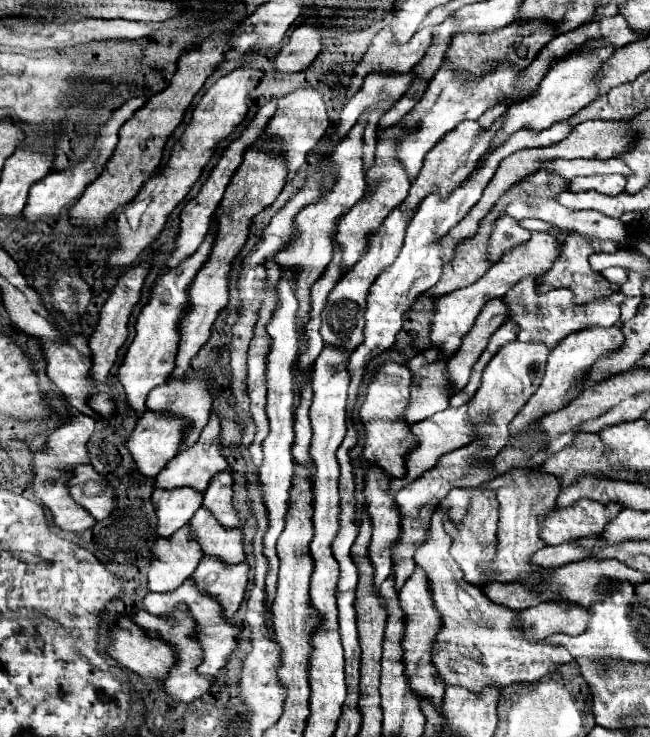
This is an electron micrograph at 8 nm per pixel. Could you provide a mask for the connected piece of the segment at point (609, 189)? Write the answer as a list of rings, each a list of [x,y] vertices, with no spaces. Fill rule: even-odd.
[[[600,174],[600,176],[582,176],[582,178],[574,178],[570,190],[572,192],[586,192],[586,190],[596,190],[608,196],[616,196],[620,192],[624,192],[626,188],[626,178],[620,174]]]

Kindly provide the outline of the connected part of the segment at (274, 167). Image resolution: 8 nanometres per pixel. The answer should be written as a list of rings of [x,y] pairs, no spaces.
[[[250,148],[244,154],[242,166],[236,170],[232,182],[226,188],[226,194],[216,210],[216,220],[218,220],[218,236],[212,248],[212,254],[204,268],[198,272],[194,278],[194,284],[190,288],[190,308],[180,324],[180,346],[178,346],[178,356],[176,356],[176,368],[172,372],[172,378],[182,378],[184,372],[190,366],[190,360],[196,356],[196,352],[206,344],[210,336],[210,328],[218,316],[218,312],[228,304],[228,274],[232,268],[234,258],[240,254],[242,246],[246,244],[248,230],[252,224],[252,218],[268,208],[278,194],[284,188],[284,178],[286,178],[286,164],[282,158],[276,154],[264,154],[258,148]]]

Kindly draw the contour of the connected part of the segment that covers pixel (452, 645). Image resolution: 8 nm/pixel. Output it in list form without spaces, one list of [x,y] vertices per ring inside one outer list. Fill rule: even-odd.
[[[436,510],[432,514],[428,538],[416,552],[416,564],[428,574],[434,606],[444,620],[434,642],[434,666],[446,686],[462,686],[480,692],[484,686],[504,688],[516,682],[538,682],[548,674],[552,664],[572,660],[564,646],[528,642],[518,624],[514,624],[516,612],[494,606],[490,598],[482,594],[480,586],[470,586],[466,578],[462,578],[462,570],[458,570],[458,564],[450,556],[450,546],[452,538],[442,526],[442,512]]]

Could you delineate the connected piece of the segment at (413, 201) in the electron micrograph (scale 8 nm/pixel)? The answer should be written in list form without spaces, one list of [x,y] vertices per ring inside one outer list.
[[[504,116],[498,118],[492,124],[492,130],[482,132],[478,122],[466,120],[460,122],[450,134],[446,134],[428,154],[424,160],[424,166],[418,174],[418,178],[412,182],[410,194],[406,196],[406,200],[400,204],[402,210],[406,210],[406,214],[414,214],[414,210],[418,210],[418,202],[422,202],[422,198],[426,198],[426,194],[450,194],[450,190],[454,190],[454,186],[458,186],[458,182],[462,182],[462,178],[466,178],[466,174],[470,174],[470,170],[474,168],[474,162],[478,162],[478,158],[488,150],[496,130],[502,126]]]

